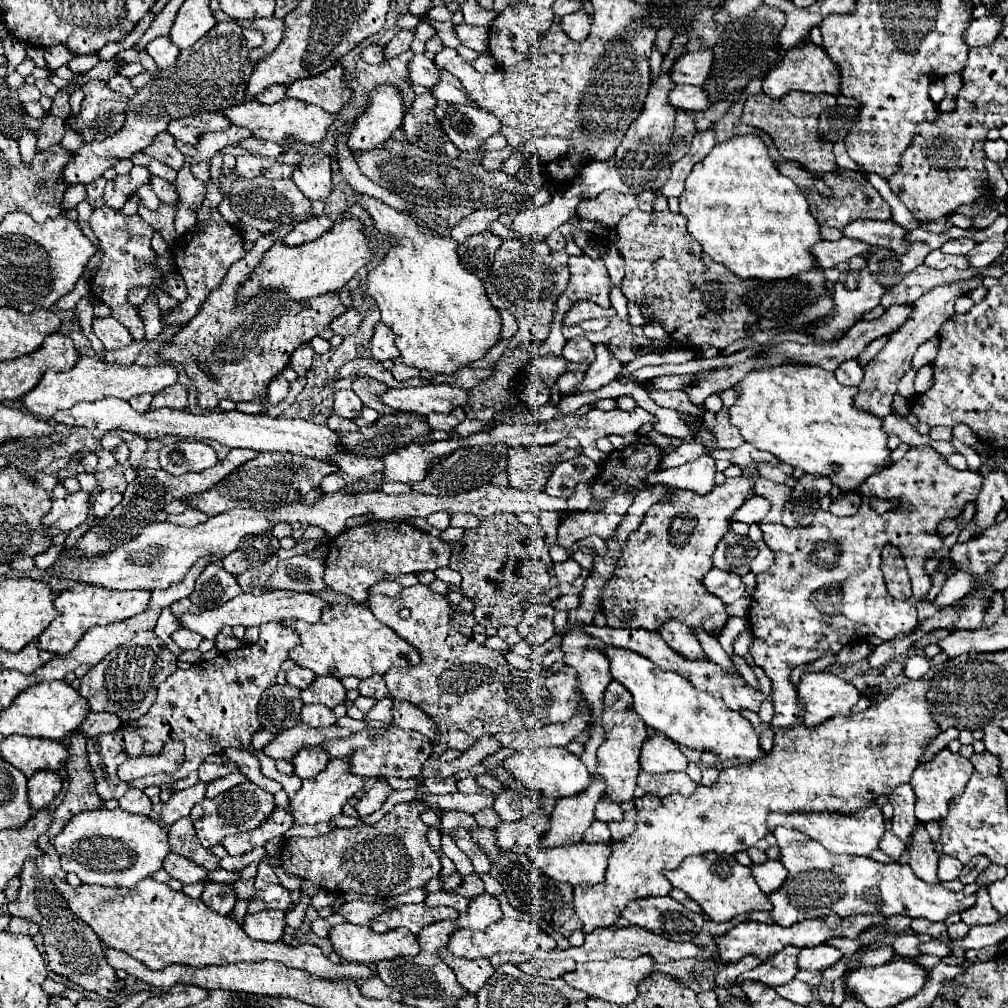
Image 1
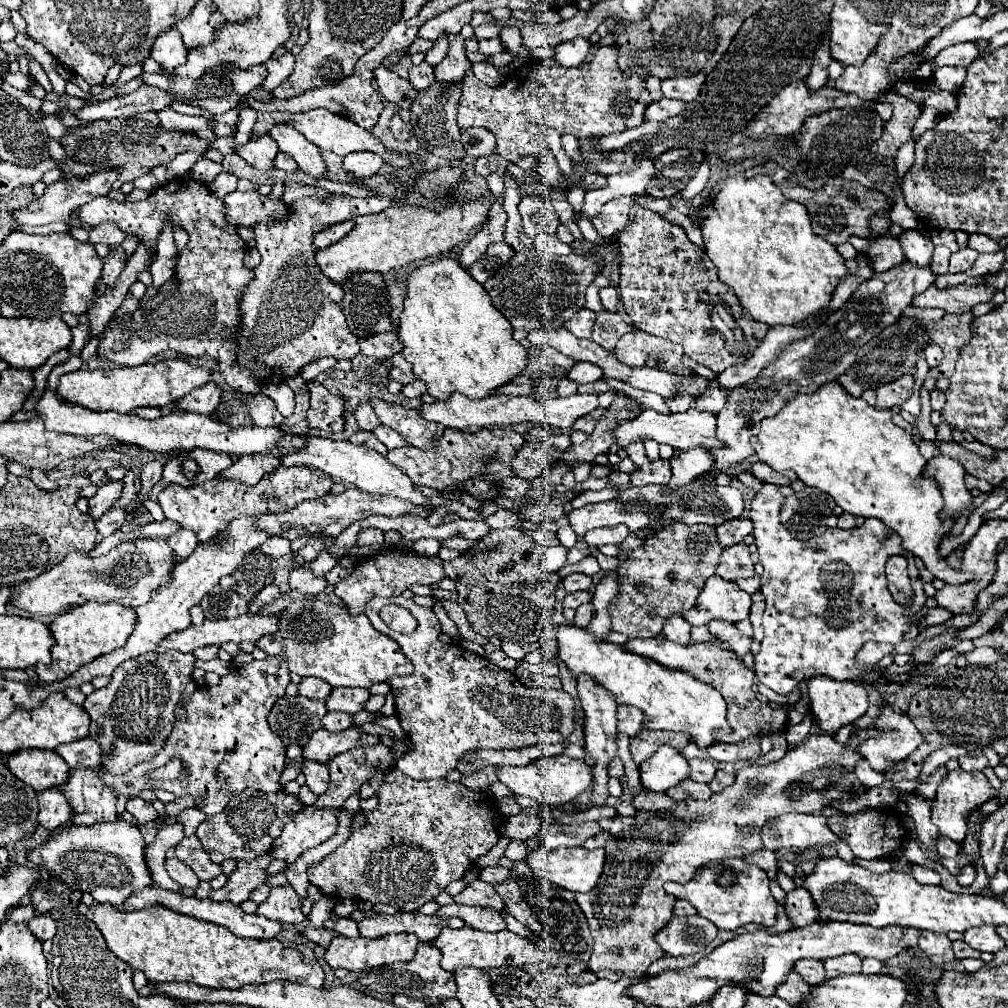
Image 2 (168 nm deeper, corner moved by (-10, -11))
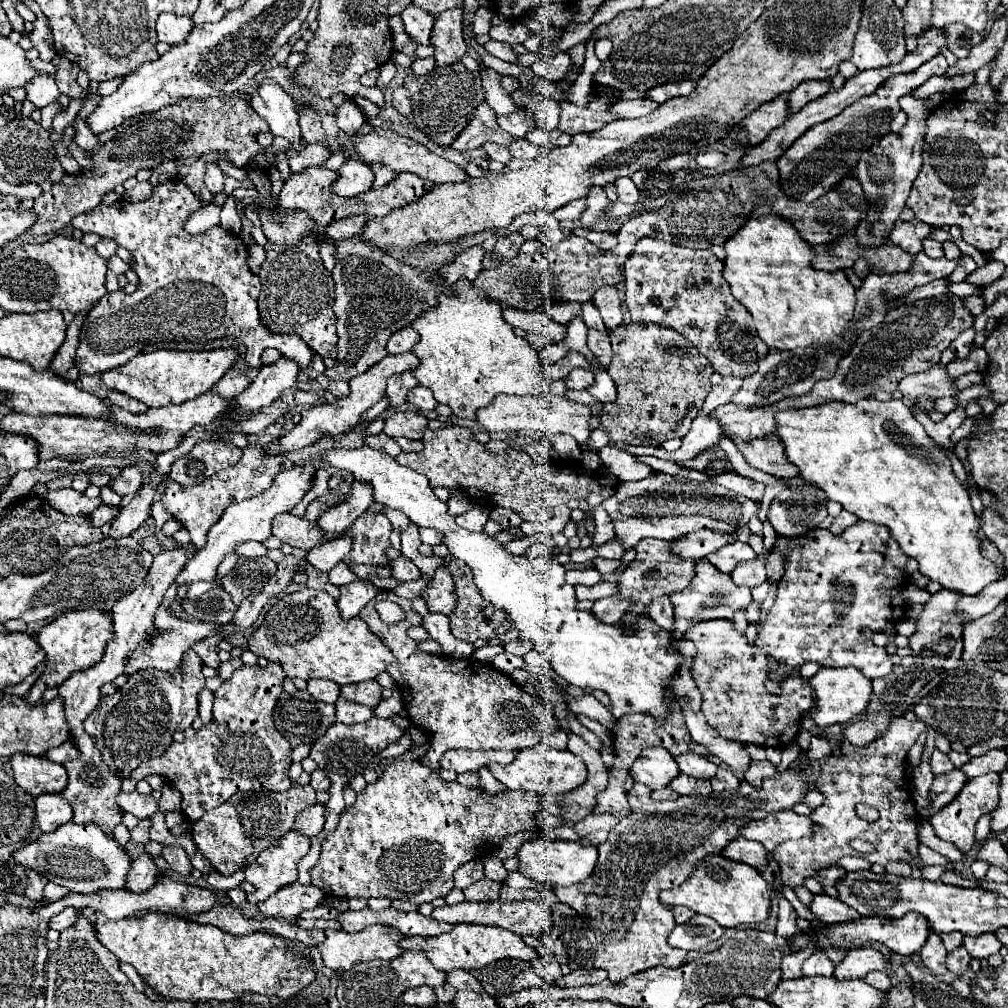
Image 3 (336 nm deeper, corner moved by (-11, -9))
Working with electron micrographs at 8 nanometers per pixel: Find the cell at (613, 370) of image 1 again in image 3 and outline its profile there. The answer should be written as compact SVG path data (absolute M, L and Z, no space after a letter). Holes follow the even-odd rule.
M496 395L494 401L480 409L476 413L478 423L486 429L486 431L520 431L520 429L528 429L528 431L536 431L536 433L548 433L548 435L558 435L558 433L566 433L572 435L580 445L590 437L590 417L592 411L588 405L580 405L580 403L570 403L564 397L558 395L536 395L536 397L518 397L518 395Z

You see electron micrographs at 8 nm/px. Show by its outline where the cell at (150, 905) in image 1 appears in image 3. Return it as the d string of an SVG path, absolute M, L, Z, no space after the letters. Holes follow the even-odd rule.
M100 913L96 919L96 933L98 941L104 947L108 947L120 961L130 963L140 973L140 977L168 1001L234 1001L240 999L242 993L258 993L286 1001L304 987L308 987L316 977L314 959L310 955L308 945L302 945L298 941L286 941L270 933L250 933L238 937L224 933L214 925L196 925L168 913L148 913L142 919L126 917L118 921L110 921Z

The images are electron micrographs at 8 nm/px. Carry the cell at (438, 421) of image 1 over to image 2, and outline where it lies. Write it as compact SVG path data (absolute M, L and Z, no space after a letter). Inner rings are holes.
M445 429L443 437L439 439L439 447L437 449L421 450L413 446L405 445L401 449L393 449L387 453L387 461L395 467L401 467L401 471L405 475L411 477L413 483L417 485L425 485L425 487L433 487L437 491L453 487L455 483L461 483L469 477L473 477L475 473L483 473L489 479L501 481L503 477L511 477L511 459L515 457L515 453L521 449L523 445L523 435L519 435L513 429L481 429L477 433L469 433L469 431L457 431L457 429ZM485 459L495 459L495 463L491 465L483 465ZM421 465L421 467L419 467Z

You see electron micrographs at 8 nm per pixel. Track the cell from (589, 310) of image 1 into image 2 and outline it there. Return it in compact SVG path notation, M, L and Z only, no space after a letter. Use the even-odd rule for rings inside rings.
M583 307L569 321L565 321L565 329L571 331L573 335L577 335L577 337L589 337L591 335L591 327L595 323L595 317L597 317L595 311Z

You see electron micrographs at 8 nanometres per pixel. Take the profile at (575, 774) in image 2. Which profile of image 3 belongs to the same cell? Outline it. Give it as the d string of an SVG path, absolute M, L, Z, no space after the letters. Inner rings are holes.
M538 743L536 747L518 751L514 761L508 763L508 765L490 763L488 769L508 789L530 791L530 793L540 793L540 795L566 793L566 791L572 791L574 787L580 787L586 781L586 765L576 755L572 755L566 749L564 751L554 749L554 747L546 745L546 743Z

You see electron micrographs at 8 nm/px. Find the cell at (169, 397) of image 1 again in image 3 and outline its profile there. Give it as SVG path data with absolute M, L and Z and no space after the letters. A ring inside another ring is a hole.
M234 367L212 387L212 391L226 397L226 399L232 399L234 395L240 395L250 383L252 383L250 377L242 369Z

